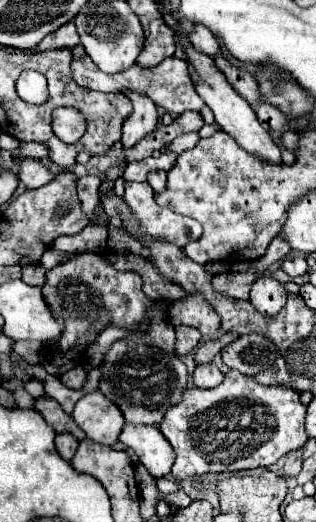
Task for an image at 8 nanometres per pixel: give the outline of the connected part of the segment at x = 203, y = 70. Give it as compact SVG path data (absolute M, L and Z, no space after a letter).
M186 42L186 58L190 60L190 74L194 78L194 84L196 84L196 92L198 96L206 102L206 106L212 110L214 118L216 118L216 124L226 132L230 134L246 152L250 154L256 154L260 156L264 162L268 164L282 164L282 158L280 158L280 148L278 144L274 142L274 138L270 136L270 132L266 132L258 120L254 120L254 112L250 108L250 104L246 104L246 100L242 100L234 88L228 84L226 76L214 66L214 60L206 54L200 54L196 52L188 42Z

